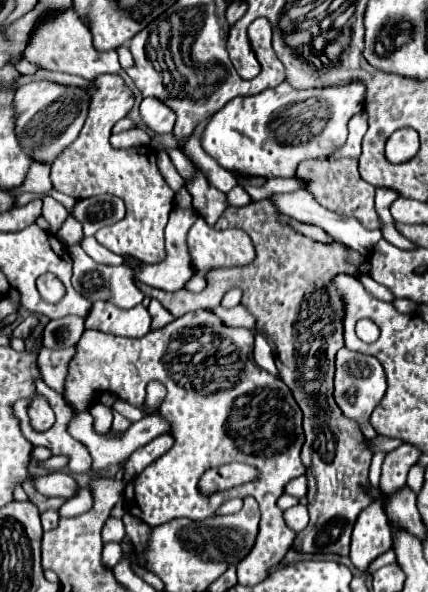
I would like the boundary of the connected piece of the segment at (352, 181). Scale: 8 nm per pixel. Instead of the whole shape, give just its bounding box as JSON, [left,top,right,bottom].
[295,157,381,229]

